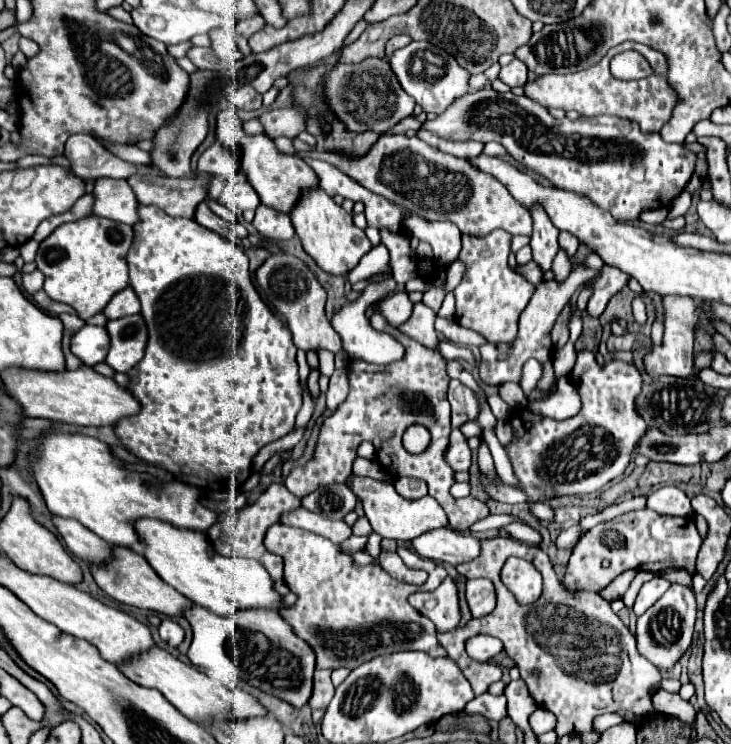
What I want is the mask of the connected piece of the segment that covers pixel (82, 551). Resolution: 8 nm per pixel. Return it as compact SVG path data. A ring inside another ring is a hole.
M50 515L54 527L58 529L60 537L64 539L64 543L68 545L68 549L84 559L86 563L94 565L94 563L104 563L112 557L112 551L108 547L106 541L102 541L98 535L94 535L92 531L88 531L84 525L80 525L74 519L64 519L58 515Z

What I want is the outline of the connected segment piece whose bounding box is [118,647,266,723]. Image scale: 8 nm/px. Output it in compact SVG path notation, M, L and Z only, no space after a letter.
M152 647L146 653L140 653L138 657L132 657L132 661L122 661L118 669L134 683L142 687L158 689L182 715L186 715L190 721L202 723L202 721L216 721L222 717L230 717L230 713L236 719L248 719L248 717L260 717L266 715L266 709L248 693L240 689L228 689L222 683L216 683L214 679L206 677L192 665L186 665L172 657L168 651L160 647Z

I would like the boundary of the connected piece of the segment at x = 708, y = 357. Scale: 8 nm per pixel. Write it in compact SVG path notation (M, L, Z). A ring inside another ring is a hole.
M714 349L702 351L702 353L696 353L696 355L694 355L694 365L696 365L698 371L702 371L702 369L712 367L712 359L714 359Z

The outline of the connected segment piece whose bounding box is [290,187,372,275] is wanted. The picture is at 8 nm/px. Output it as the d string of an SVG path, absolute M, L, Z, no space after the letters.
M320 187L302 191L302 197L298 199L298 205L290 211L290 217L306 253L312 255L312 259L326 273L346 275L350 269L356 267L356 261L360 261L362 255L372 249L366 233L352 223L352 215L336 205L334 199L330 199L326 193L322 193Z

